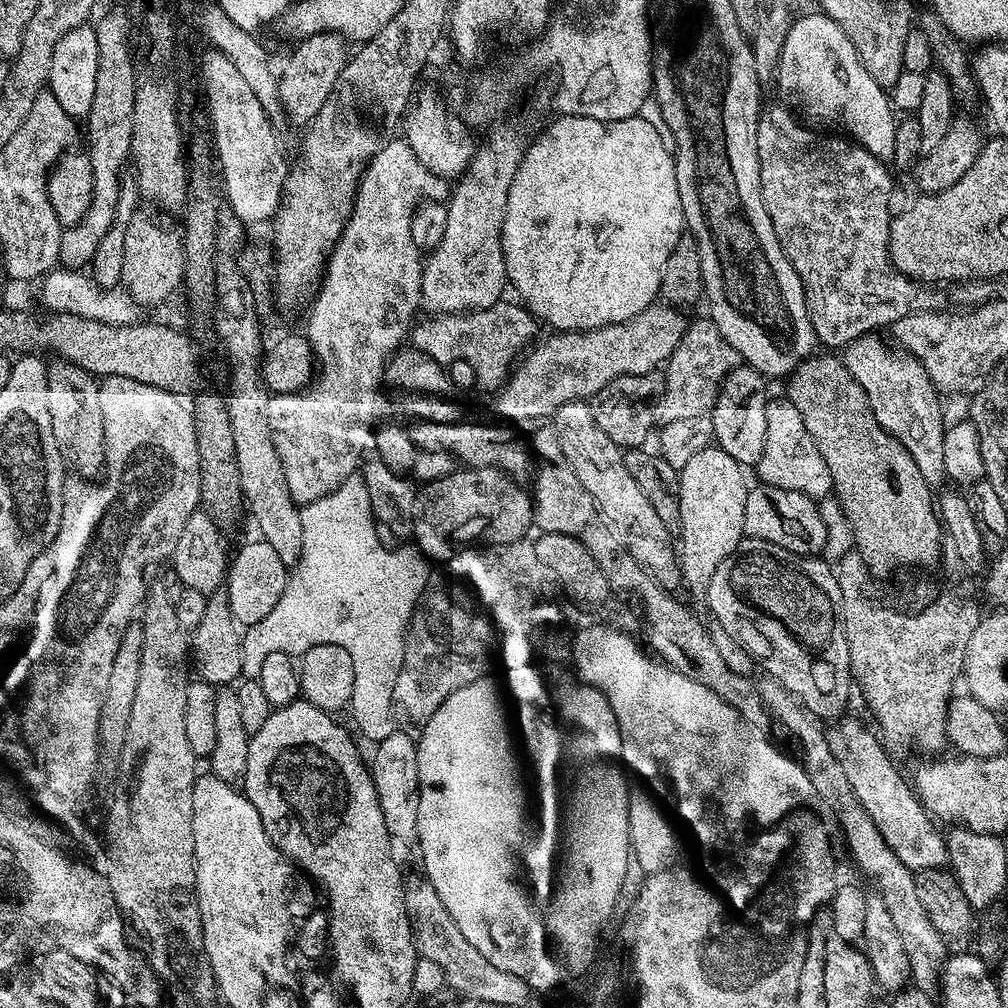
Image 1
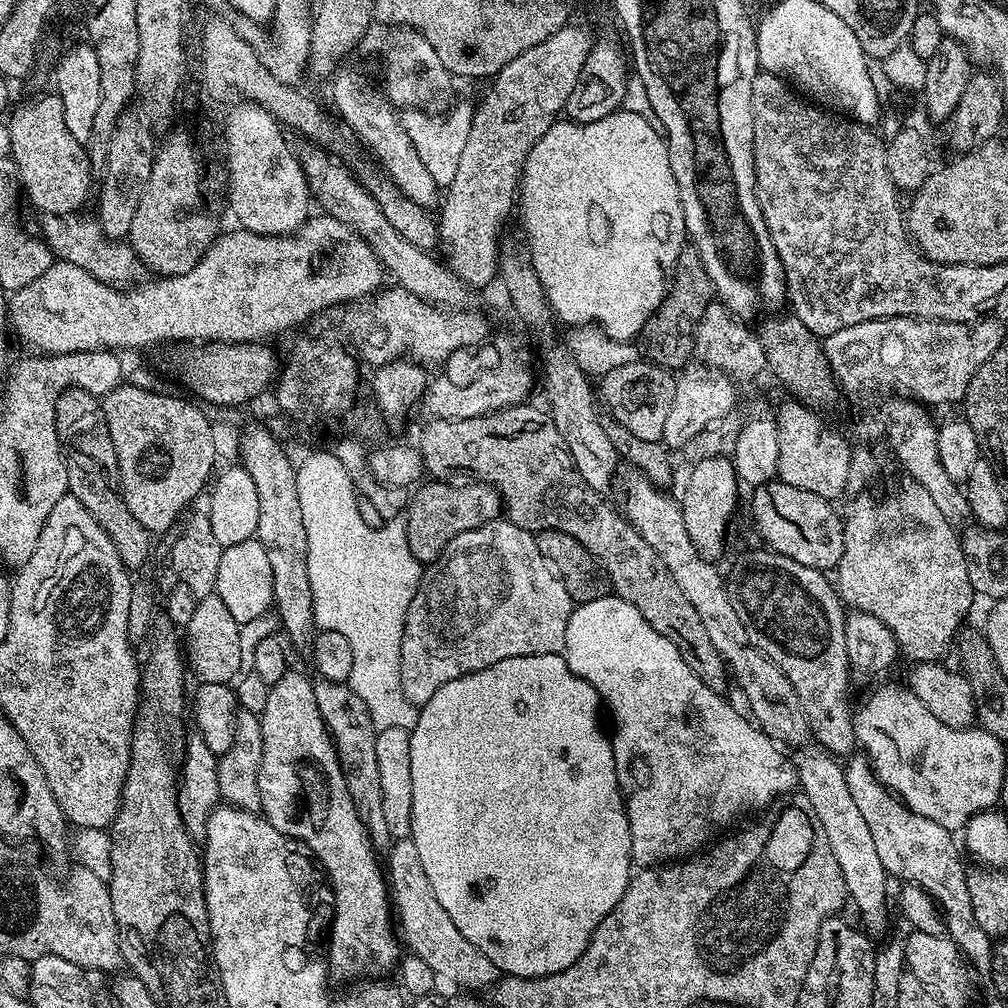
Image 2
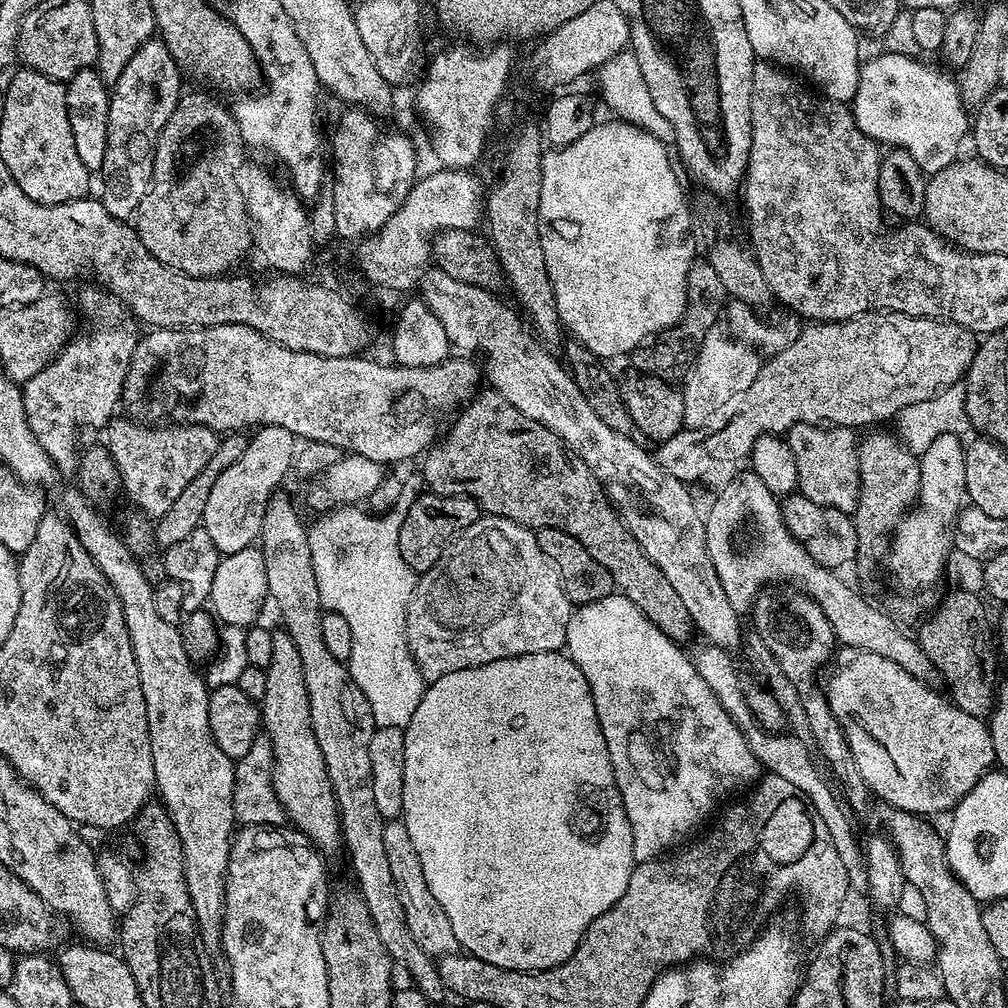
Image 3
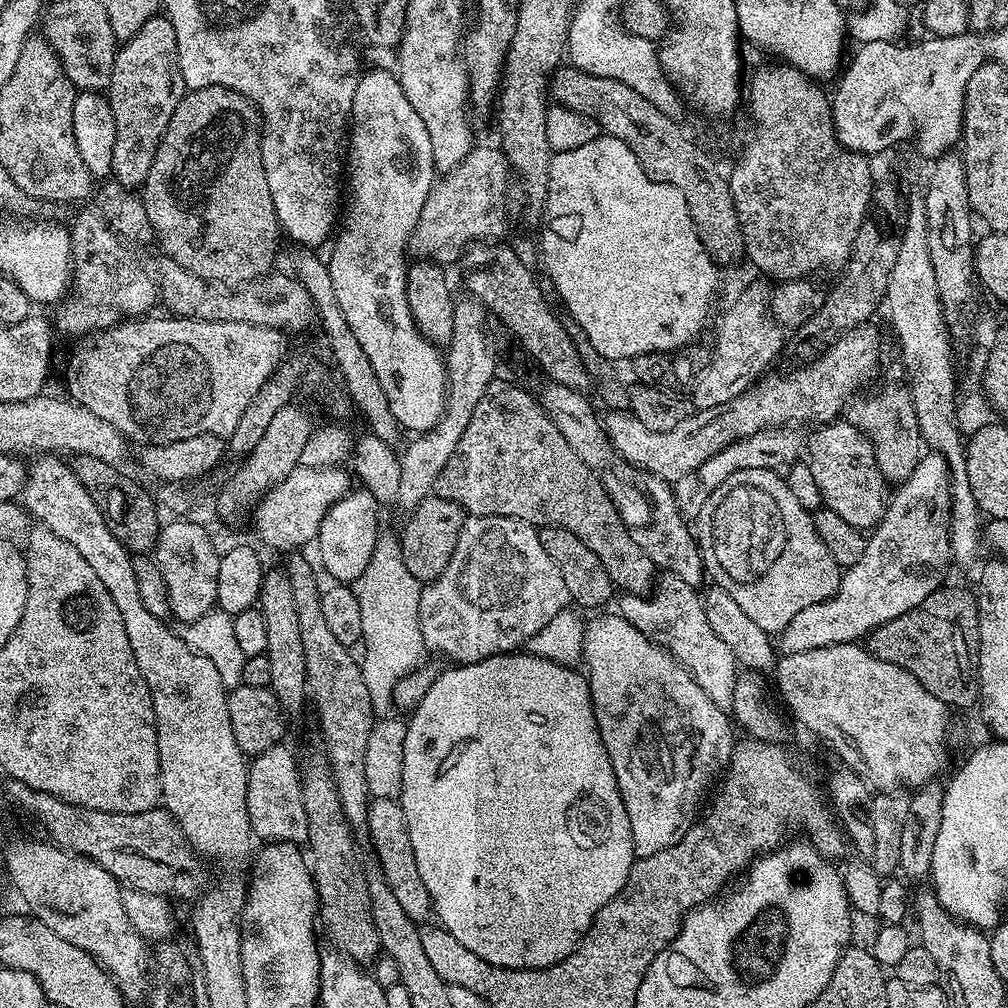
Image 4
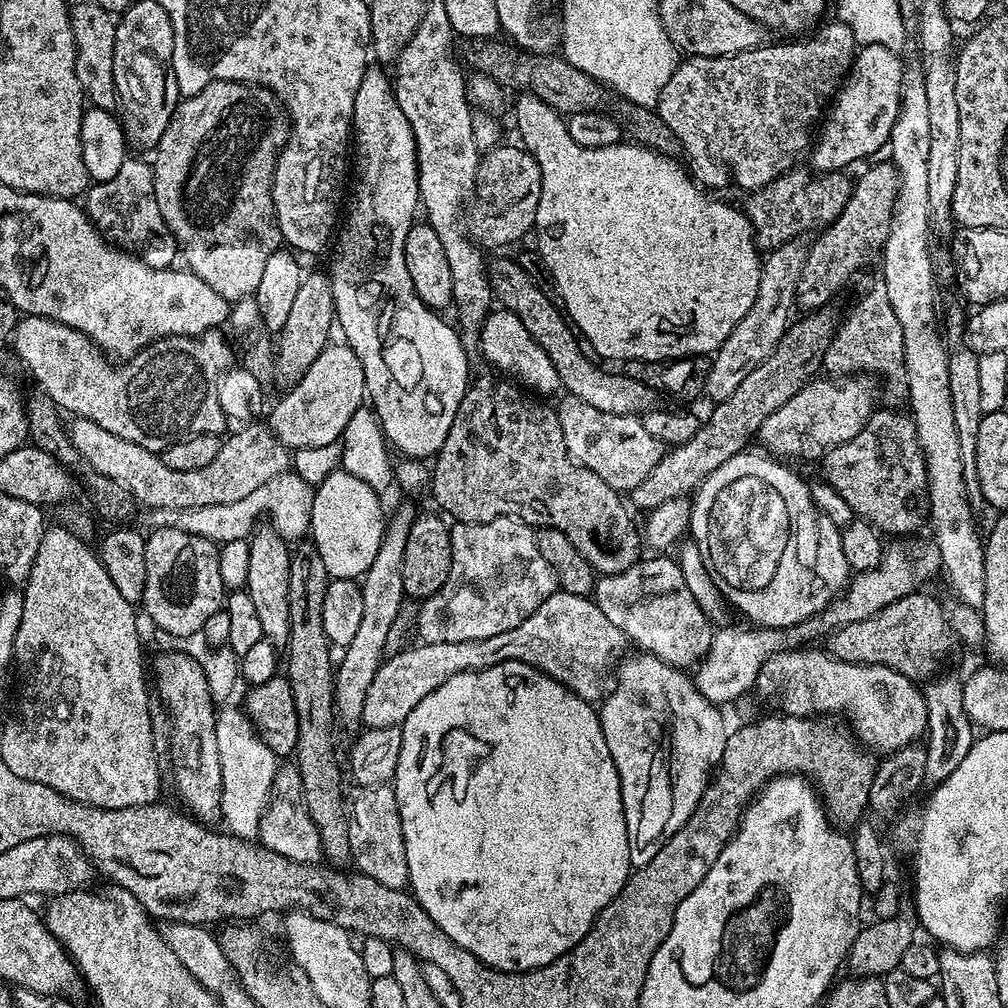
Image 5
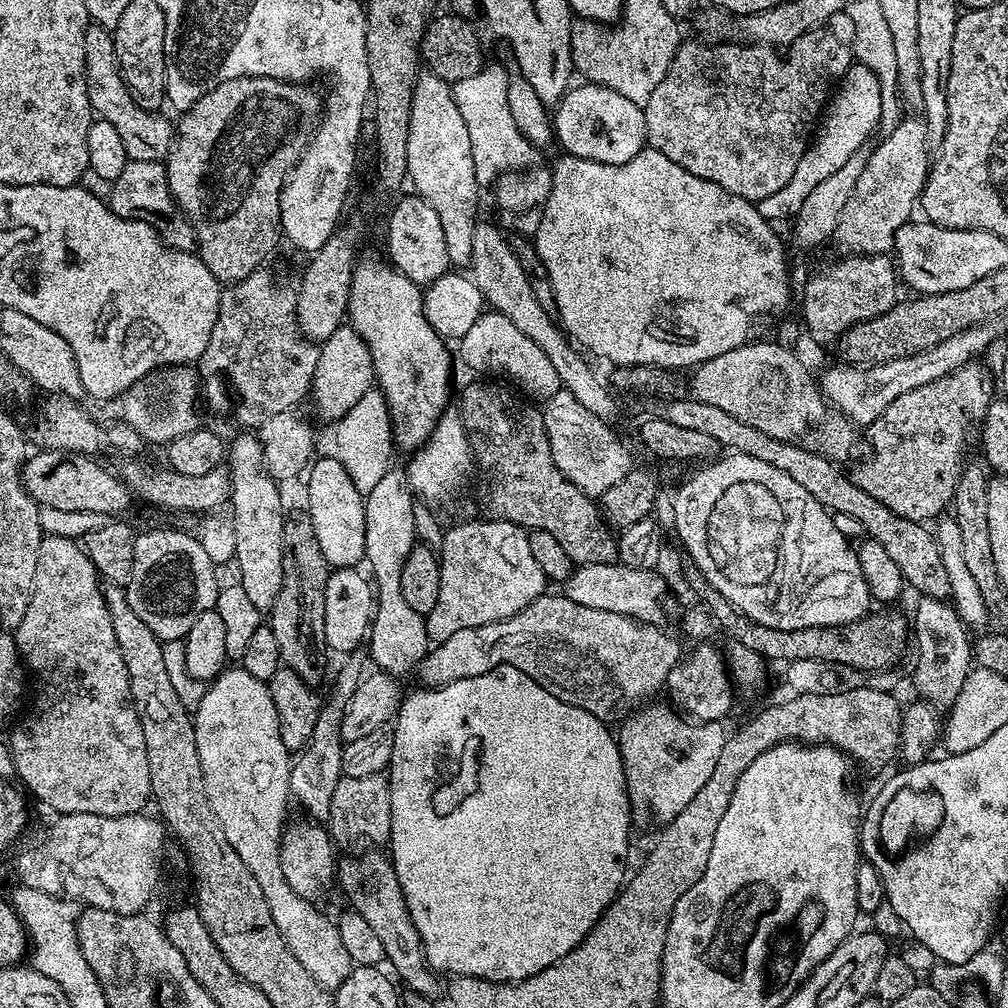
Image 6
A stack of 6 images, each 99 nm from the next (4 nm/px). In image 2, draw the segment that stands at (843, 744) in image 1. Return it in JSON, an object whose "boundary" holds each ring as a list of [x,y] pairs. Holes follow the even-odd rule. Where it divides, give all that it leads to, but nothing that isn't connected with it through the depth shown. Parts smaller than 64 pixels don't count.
{"boundary":[[[853,754],[847,757],[843,769],[846,785],[850,788],[851,797],[859,807],[859,812],[870,826],[875,849],[878,850],[887,875],[892,878],[897,876],[904,884],[922,886],[944,918],[947,937],[961,949],[968,964],[976,970],[988,970],[994,940],[974,919],[974,906],[970,906],[968,872],[960,861],[961,849],[958,847],[957,837],[955,840],[952,837],[955,835],[949,829],[938,826],[938,822],[930,822],[930,818],[914,814],[914,810],[907,808],[893,792],[889,792],[888,787],[876,776],[867,756]]]}

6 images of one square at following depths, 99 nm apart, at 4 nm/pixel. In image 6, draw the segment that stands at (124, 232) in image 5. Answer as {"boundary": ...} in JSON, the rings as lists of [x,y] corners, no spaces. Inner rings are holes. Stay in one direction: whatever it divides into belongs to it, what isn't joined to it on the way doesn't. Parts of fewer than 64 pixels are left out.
{"boundary":[[[129,160],[122,174],[118,174],[118,178],[111,181],[110,188],[112,193],[106,196],[106,203],[114,210],[114,214],[131,220],[144,220],[164,239],[166,246],[181,248],[183,252],[189,253],[196,248],[194,226],[184,217],[176,199],[170,194],[168,169],[161,161]]]}

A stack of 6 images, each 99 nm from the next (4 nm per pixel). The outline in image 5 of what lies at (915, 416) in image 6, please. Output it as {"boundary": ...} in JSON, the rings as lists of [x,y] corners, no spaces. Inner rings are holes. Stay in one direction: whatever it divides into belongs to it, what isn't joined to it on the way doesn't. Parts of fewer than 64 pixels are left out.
{"boundary":[[[877,410],[868,419],[868,425],[850,442],[842,442],[834,450],[830,450],[822,458],[824,464],[823,479],[842,498],[846,498],[846,506],[850,506],[859,519],[868,521],[881,533],[908,532],[916,524],[916,512],[908,503],[916,491],[923,489],[928,482],[928,471],[924,465],[924,454],[920,451],[916,423],[911,415],[899,416],[896,412]]]}

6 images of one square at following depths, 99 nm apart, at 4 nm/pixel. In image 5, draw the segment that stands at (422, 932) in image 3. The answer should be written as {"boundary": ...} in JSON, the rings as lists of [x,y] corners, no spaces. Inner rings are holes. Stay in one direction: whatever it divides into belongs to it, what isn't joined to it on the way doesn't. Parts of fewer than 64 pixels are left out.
{"boundary":[[[393,785],[358,786],[354,790],[348,798],[348,833],[353,865],[361,873],[374,878],[384,886],[389,886],[391,889],[405,889],[408,885],[409,866],[395,787]]]}

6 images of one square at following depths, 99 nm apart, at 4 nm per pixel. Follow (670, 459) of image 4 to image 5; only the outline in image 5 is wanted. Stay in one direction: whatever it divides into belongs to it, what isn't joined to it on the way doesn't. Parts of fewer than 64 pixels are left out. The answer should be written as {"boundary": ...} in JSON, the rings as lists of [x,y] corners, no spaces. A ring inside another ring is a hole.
{"boundary":[[[565,395],[563,399],[558,404],[558,415],[569,456],[586,470],[598,474],[598,478],[614,491],[631,493],[632,488],[638,486],[638,482],[642,482],[664,457],[665,445],[646,431],[641,417],[606,414],[606,410],[594,410],[594,406],[574,396]]]}

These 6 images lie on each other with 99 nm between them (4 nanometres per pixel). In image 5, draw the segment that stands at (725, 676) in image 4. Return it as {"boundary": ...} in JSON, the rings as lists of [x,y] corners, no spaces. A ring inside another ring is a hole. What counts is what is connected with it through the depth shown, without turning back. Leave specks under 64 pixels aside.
{"boundary":[[[648,556],[618,574],[600,576],[592,598],[602,614],[622,630],[625,639],[670,665],[690,668],[708,653],[713,623],[690,593],[680,564],[673,557]]]}

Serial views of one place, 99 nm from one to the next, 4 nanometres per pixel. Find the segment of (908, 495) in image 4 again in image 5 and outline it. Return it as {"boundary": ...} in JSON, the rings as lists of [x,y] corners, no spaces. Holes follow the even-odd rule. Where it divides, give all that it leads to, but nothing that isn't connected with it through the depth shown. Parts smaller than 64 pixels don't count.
{"boundary":[[[889,547],[875,568],[867,572],[856,572],[839,598],[833,599],[827,608],[809,616],[807,620],[782,629],[756,626],[753,627],[753,632],[747,632],[744,628],[730,628],[731,626],[717,627],[713,631],[708,653],[695,665],[696,688],[710,703],[725,706],[724,704],[730,703],[731,700],[753,691],[756,675],[766,658],[776,652],[787,652],[807,645],[804,643],[815,636],[827,637],[829,632],[835,632],[837,628],[850,622],[862,622],[862,618],[878,614],[878,610],[909,596],[911,592],[917,591],[917,588],[916,568],[912,565],[911,558],[900,548]]]}

